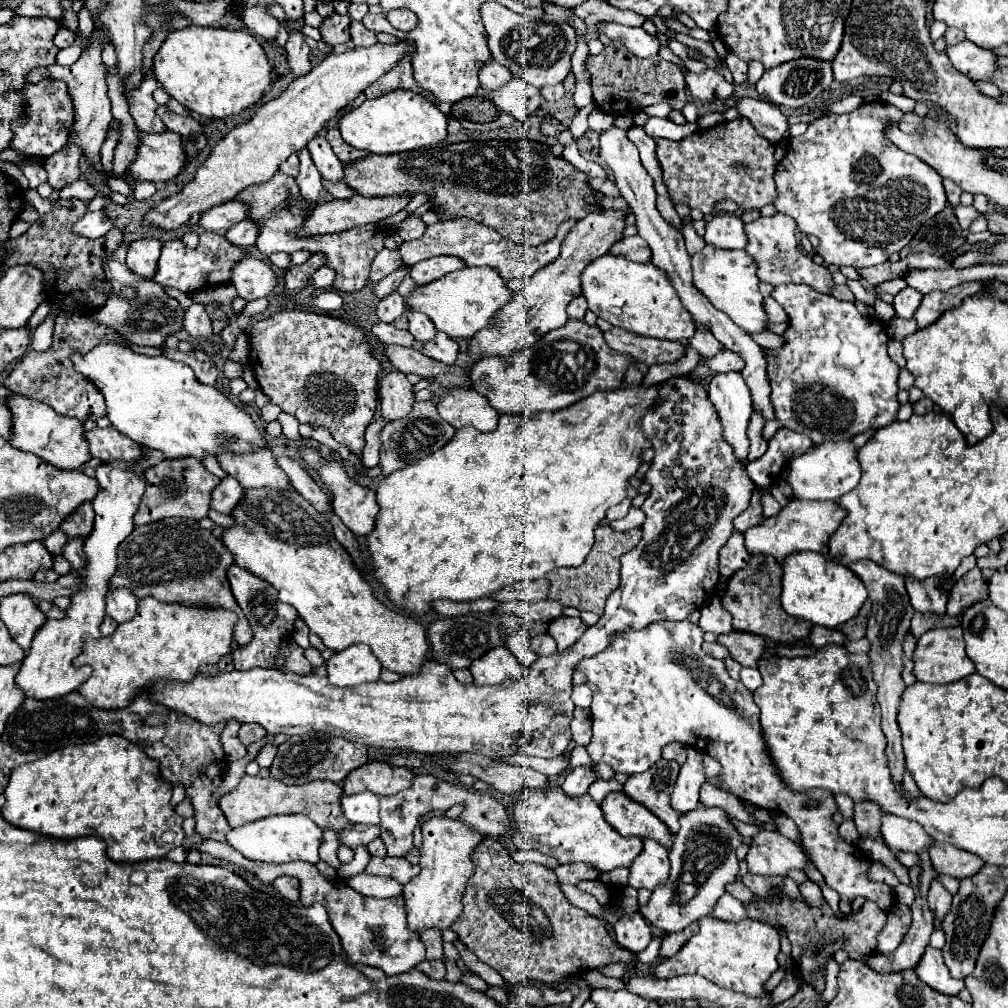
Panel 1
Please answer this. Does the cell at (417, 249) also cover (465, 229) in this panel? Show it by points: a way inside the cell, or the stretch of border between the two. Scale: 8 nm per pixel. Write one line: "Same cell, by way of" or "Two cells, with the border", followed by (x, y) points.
Same cell, by way of (420, 249)

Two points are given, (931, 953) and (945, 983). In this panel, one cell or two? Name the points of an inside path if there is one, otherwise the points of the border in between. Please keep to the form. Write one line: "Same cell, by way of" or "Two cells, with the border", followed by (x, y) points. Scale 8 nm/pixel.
Same cell, by way of (938, 979)

